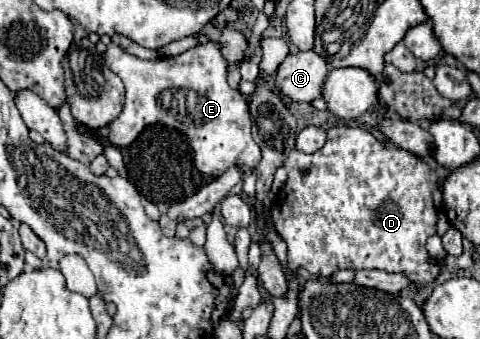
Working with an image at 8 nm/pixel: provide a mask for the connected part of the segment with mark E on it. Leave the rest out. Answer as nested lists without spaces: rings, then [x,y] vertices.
[[[200,42],[178,56],[156,58],[156,60],[136,58],[124,52],[120,46],[110,44],[104,54],[104,60],[106,66],[114,74],[118,74],[126,86],[124,110],[110,124],[110,142],[114,146],[128,146],[146,126],[164,124],[188,136],[188,142],[194,150],[194,166],[206,176],[216,178],[232,166],[240,166],[240,170],[246,174],[258,166],[262,154],[260,154],[260,146],[252,138],[252,116],[248,114],[248,102],[238,90],[232,90],[228,86],[228,60],[222,56],[220,42]]]

